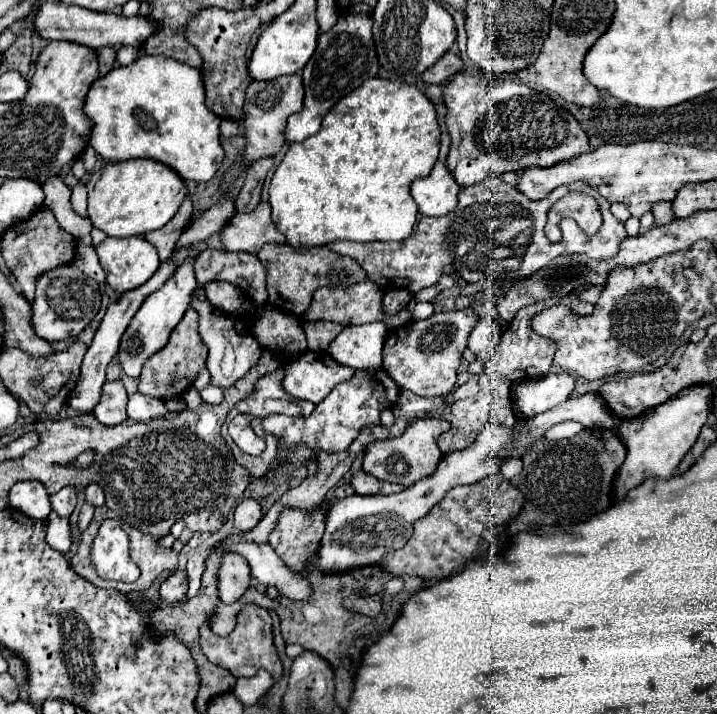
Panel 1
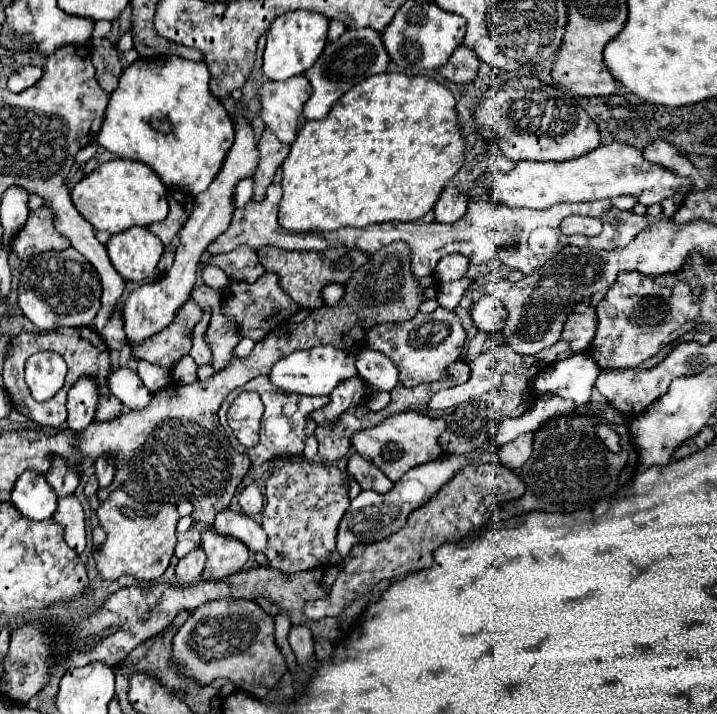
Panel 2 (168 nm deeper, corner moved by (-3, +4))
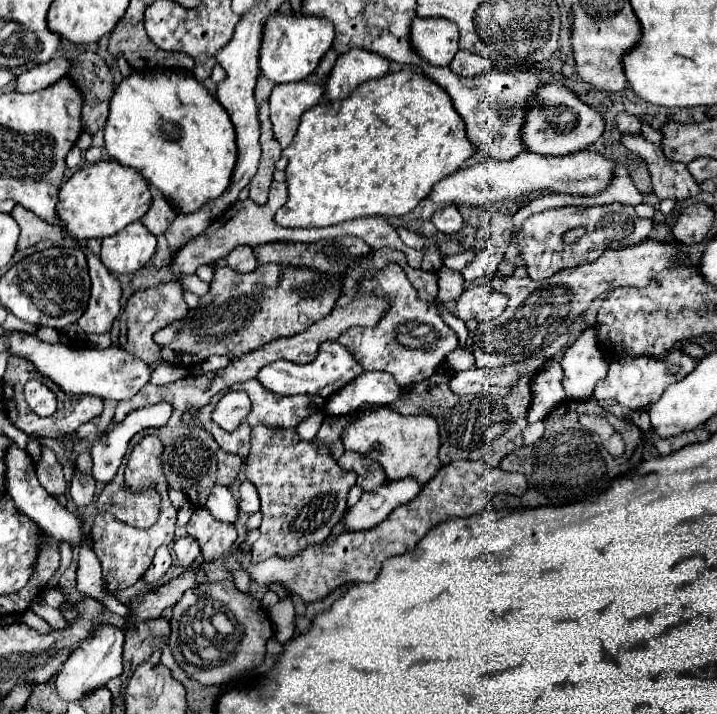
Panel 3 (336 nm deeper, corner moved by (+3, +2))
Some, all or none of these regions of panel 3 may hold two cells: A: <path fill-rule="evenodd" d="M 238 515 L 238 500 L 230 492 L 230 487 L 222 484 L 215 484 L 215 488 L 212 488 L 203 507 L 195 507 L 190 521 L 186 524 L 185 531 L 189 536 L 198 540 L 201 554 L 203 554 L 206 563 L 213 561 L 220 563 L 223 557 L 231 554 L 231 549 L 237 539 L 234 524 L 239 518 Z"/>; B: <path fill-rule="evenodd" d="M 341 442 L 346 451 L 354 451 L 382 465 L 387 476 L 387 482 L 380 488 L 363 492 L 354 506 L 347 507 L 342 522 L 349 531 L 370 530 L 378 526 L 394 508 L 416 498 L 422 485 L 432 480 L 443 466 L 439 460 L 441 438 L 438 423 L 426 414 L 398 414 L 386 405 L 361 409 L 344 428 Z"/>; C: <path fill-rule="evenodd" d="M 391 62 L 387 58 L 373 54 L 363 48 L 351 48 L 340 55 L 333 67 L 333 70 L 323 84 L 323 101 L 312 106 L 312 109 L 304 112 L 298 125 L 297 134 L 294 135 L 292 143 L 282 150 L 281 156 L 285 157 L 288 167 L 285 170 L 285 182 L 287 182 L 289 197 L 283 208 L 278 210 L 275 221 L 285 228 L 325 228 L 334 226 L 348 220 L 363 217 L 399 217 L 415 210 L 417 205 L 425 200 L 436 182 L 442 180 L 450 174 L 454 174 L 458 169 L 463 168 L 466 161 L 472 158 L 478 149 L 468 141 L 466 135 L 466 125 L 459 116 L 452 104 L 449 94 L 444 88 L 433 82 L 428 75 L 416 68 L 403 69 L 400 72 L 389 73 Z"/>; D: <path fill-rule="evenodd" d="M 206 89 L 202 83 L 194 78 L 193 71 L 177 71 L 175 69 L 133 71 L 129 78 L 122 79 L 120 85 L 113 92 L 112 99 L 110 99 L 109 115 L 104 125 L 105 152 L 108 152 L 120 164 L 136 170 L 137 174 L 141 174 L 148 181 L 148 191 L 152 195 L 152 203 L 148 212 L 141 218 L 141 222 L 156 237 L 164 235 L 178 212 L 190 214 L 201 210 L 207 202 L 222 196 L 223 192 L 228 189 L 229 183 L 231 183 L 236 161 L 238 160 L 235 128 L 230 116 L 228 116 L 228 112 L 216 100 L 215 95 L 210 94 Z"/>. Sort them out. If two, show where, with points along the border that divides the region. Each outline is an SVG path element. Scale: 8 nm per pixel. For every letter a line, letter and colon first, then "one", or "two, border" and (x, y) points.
A: two, border (205, 504), (215, 517), (233, 525)
B: two, border (387, 480), (412, 477), (421, 485)
C: two, border (389, 73), (379, 78), (369, 79), (358, 85), (342, 99), (333, 102), (324, 100)
D: two, border (149, 183), (163, 197), (178, 211)

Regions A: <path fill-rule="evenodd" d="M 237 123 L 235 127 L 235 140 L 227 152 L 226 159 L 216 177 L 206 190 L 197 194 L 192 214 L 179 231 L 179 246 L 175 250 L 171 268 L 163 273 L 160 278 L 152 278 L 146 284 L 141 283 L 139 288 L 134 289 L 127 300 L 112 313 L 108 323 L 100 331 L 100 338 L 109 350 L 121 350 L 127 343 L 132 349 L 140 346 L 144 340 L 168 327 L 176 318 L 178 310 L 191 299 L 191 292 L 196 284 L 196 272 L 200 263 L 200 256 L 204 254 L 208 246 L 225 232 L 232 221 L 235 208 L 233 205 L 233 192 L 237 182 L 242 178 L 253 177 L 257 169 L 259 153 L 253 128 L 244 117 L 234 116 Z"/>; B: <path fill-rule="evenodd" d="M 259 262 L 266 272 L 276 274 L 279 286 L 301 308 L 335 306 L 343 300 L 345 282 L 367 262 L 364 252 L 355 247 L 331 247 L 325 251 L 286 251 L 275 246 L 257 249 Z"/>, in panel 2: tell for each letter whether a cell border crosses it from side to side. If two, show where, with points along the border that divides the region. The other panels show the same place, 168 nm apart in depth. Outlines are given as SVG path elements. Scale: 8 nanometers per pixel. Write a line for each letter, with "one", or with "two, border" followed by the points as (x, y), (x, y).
A: two, border (120, 307), (123, 330), (127, 342)
B: two, border (344, 284), (326, 284), (320, 291), (323, 304)

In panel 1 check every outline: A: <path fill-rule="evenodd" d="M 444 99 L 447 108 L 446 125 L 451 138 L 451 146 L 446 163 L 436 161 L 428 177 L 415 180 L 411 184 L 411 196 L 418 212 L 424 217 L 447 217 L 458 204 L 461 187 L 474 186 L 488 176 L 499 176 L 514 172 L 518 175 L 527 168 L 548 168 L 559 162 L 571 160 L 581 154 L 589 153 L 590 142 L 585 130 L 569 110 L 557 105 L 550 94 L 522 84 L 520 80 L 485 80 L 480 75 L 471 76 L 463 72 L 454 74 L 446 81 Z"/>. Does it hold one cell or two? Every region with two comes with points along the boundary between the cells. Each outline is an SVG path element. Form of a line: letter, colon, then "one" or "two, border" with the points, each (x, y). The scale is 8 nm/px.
A: two, border (446, 163), (448, 171), (462, 186)

